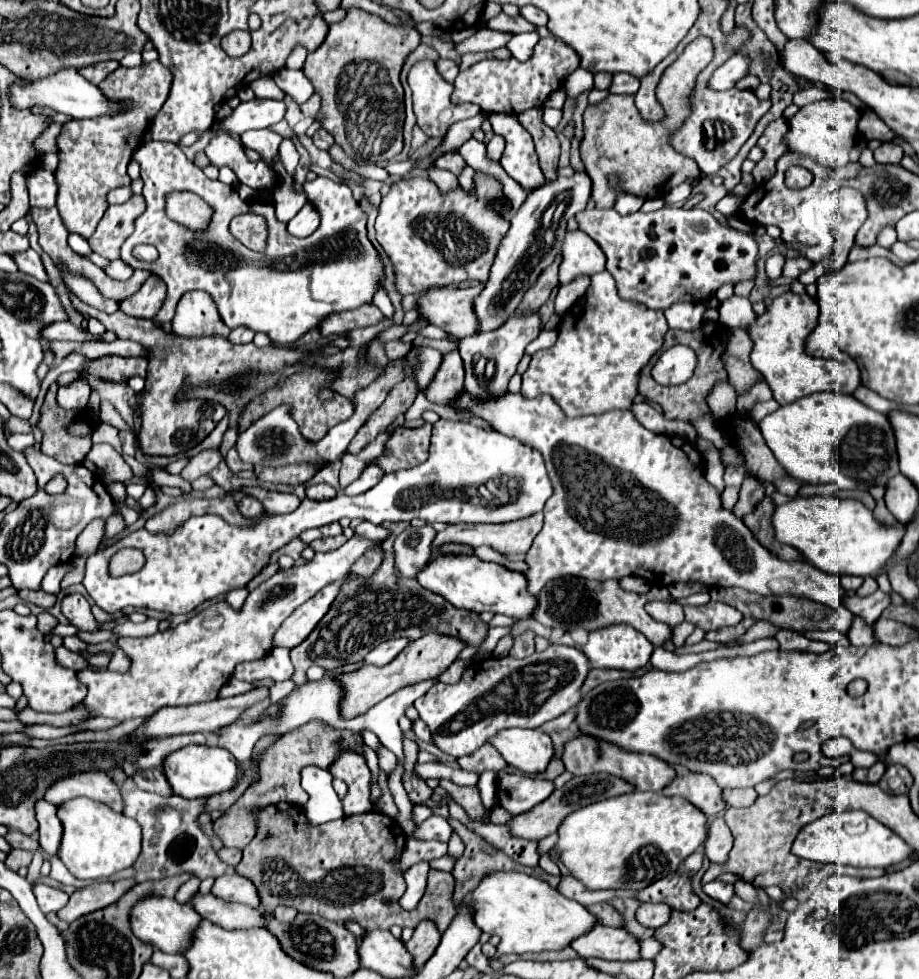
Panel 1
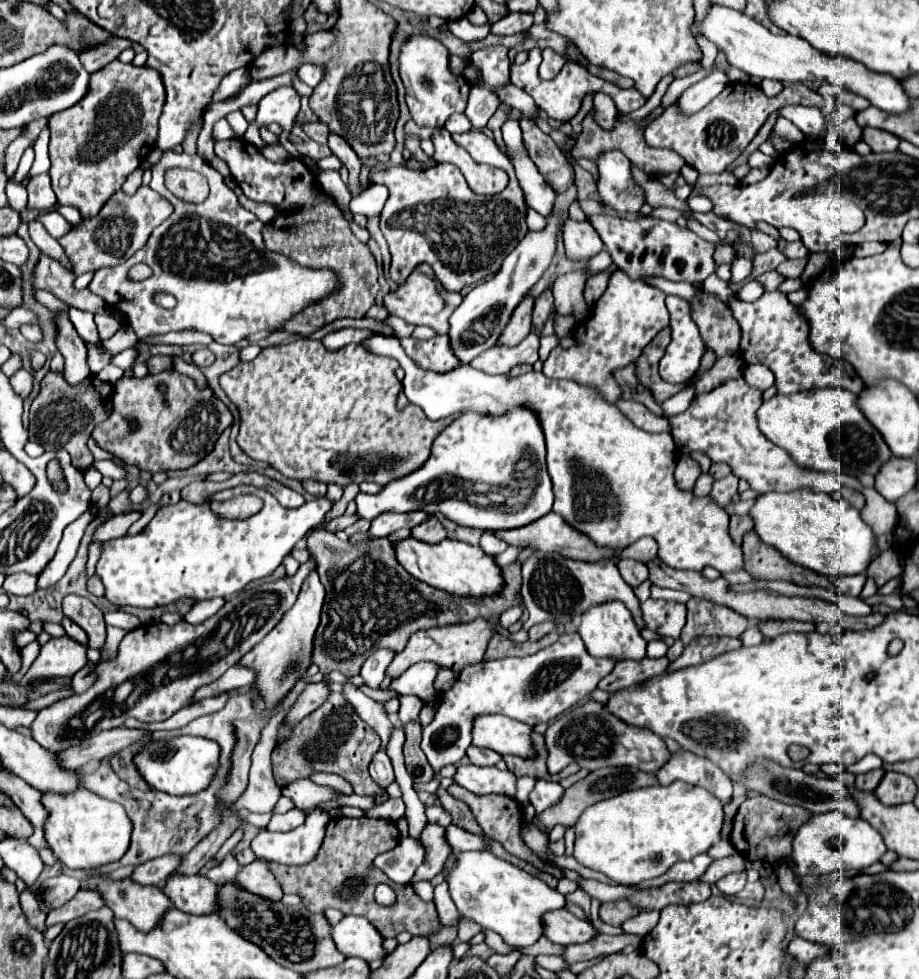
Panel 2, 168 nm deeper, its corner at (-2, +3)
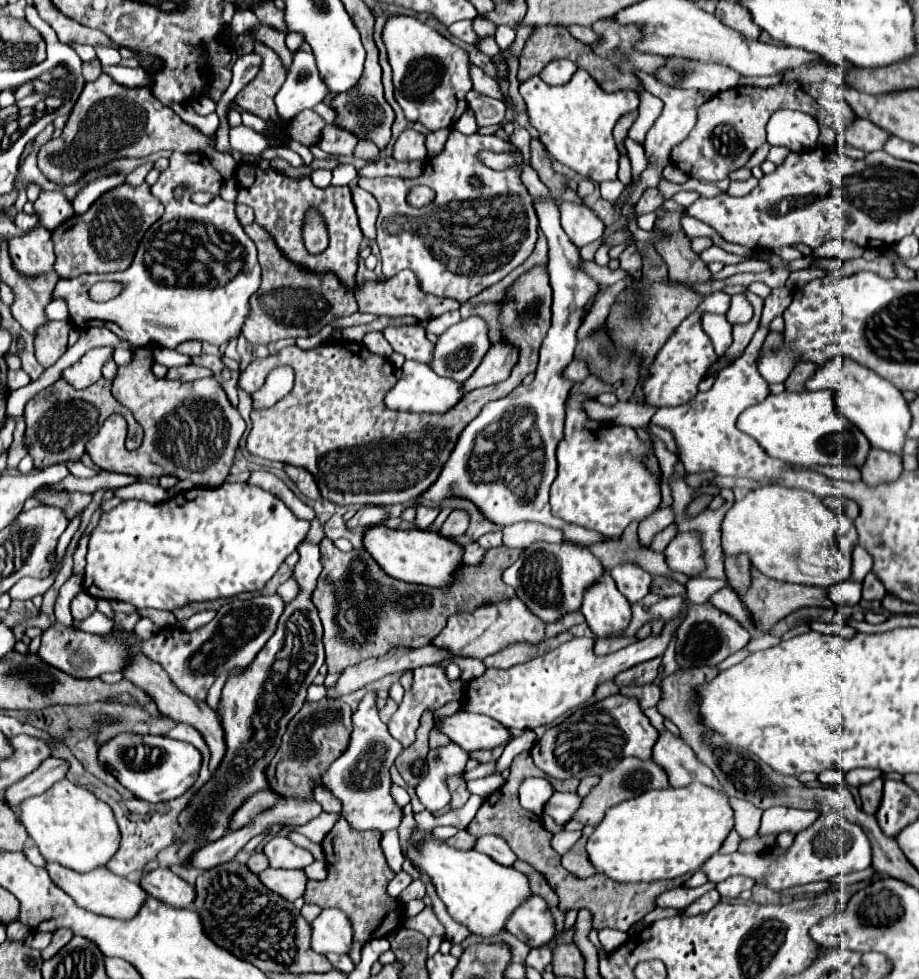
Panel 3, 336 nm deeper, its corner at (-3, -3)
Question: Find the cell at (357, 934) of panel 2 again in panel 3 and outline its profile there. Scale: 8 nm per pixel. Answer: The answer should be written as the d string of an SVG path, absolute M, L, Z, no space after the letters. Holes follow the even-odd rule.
M322 909L310 925L310 945L316 953L348 953L352 945L352 925L340 909Z

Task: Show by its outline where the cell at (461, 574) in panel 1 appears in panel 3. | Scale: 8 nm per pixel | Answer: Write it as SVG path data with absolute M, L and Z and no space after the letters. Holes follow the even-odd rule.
M370 525L362 537L364 549L370 557L394 579L406 583L420 583L428 587L446 587L454 581L454 571L462 565L462 549L438 533L422 529L390 529L384 525Z

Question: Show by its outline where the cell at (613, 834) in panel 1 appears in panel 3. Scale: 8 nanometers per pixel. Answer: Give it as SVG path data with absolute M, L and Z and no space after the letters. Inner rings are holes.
M690 783L686 787L666 787L666 789L646 791L640 797L628 799L608 809L602 823L590 835L586 849L592 865L598 871L602 871L606 877L620 883L634 883L634 881L650 883L698 871L702 863L722 847L732 827L734 827L734 809L730 807L726 793L700 783Z

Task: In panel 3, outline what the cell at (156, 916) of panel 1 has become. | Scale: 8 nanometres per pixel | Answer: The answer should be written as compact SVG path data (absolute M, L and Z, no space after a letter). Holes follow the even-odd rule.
M46 863L46 871L56 887L60 887L64 893L68 893L78 907L84 907L86 911L92 911L96 915L106 915L114 919L130 919L138 913L144 899L148 899L148 893L134 881L128 881L126 877L118 877L110 873L106 867L96 867L90 873L76 873L72 869L64 869L56 863Z

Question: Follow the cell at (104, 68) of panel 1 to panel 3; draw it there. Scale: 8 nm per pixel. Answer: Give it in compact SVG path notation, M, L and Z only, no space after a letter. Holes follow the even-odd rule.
M98 59L88 61L88 63L82 65L82 75L84 75L84 81L86 81L86 83L88 83L88 81L96 81L96 79L100 77L100 73L102 73L102 65L100 65Z

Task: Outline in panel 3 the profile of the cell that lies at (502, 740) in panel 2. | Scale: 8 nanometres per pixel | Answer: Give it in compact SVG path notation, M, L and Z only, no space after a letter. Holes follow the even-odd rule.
M456 711L450 717L440 717L436 729L444 733L452 743L460 745L466 753L506 745L512 737L510 731L492 717L470 711Z

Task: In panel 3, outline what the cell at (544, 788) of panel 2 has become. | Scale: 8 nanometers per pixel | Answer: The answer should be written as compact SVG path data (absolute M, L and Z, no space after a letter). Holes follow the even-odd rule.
M554 793L550 797L550 801L544 807L544 813L548 813L550 817L554 817L556 823L564 825L572 819L572 813L576 813L576 809L580 809L582 805L582 797L576 793Z

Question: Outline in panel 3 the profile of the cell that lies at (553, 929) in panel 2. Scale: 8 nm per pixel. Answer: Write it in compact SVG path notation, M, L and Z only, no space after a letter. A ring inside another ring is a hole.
M532 895L524 905L520 905L520 909L516 909L516 913L512 913L512 917L508 917L506 931L530 947L540 947L556 935L552 915L540 895Z

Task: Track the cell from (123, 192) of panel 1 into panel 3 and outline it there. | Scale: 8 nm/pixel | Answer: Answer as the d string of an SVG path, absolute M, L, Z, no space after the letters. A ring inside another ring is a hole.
M146 161L146 163L138 165L132 173L128 173L126 183L130 183L130 185L140 185L140 183L144 183L144 177L146 177L146 173L148 173L152 167L154 167L154 161Z

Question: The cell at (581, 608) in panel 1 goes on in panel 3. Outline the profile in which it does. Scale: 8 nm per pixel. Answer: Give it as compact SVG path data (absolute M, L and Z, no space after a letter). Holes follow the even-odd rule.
M536 541L524 549L524 553L512 563L502 579L516 591L516 597L536 613L544 623L552 623L570 611L578 611L582 605L582 593L602 575L602 563L590 553L590 549L576 543L546 543Z

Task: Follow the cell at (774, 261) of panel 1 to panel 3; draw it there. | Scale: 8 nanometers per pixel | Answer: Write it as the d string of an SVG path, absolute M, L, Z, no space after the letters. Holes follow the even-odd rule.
M742 293L732 297L732 305L726 313L726 319L730 325L740 325L740 323L748 323L752 319L752 305L744 299Z

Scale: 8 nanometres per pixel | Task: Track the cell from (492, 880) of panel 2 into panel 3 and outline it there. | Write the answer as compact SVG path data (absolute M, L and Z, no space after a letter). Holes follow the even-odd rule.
M418 825L412 827L406 857L410 859L412 867L430 877L436 895L446 905L446 911L454 921L468 927L470 933L486 937L496 935L500 929L504 929L504 923L512 915L512 911L530 897L528 879L514 867L504 867L474 849L454 849L442 839L436 839L432 831L420 831Z

